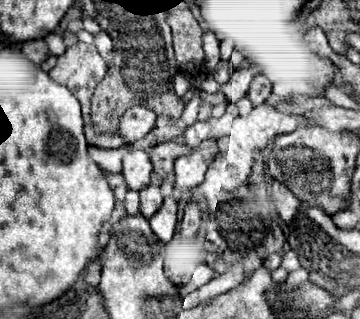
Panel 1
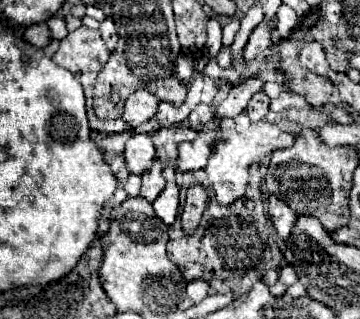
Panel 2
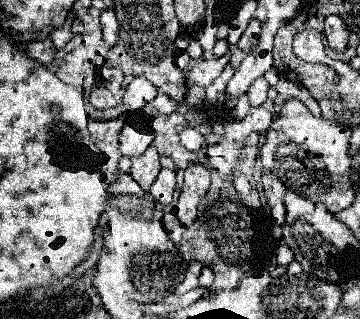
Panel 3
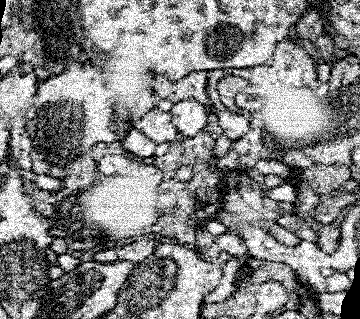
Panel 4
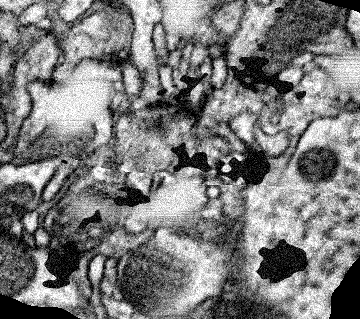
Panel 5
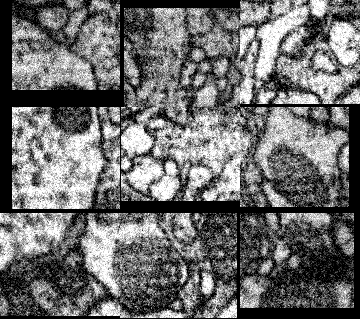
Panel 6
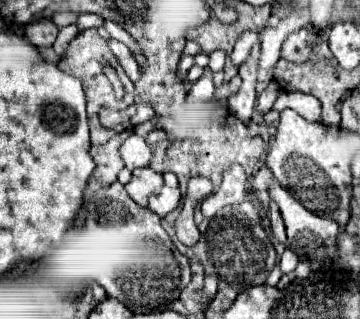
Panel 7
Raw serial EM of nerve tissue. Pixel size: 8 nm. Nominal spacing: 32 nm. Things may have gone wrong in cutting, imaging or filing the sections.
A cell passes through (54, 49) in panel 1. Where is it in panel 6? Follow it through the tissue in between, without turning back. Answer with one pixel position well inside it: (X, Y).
(74, 2)

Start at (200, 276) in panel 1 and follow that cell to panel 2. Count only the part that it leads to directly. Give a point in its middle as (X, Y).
(198, 290)

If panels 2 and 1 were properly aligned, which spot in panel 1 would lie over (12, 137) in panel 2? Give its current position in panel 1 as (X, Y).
(9, 153)

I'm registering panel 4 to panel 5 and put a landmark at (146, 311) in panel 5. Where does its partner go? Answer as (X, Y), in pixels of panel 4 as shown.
(30, 121)

